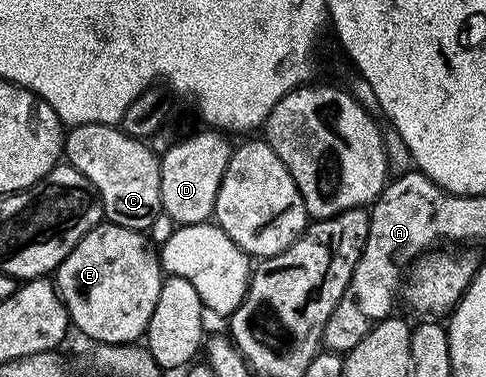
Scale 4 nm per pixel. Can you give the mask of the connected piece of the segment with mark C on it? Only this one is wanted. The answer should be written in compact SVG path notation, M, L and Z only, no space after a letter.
M86 124L71 127L64 136L62 152L67 163L82 172L97 192L103 204L105 219L128 229L147 231L162 212L161 170L157 153L141 139L129 136L115 125Z

